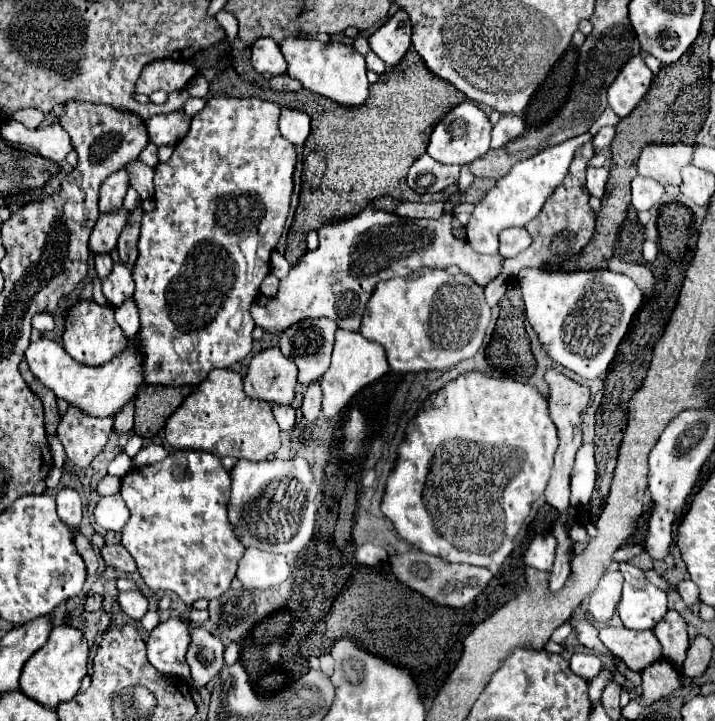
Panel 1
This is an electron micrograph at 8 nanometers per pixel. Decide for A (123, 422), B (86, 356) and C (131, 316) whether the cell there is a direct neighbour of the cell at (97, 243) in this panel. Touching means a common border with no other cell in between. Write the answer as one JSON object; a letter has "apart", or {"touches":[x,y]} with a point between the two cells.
{"A":"apart","B":"apart","C":"apart"}

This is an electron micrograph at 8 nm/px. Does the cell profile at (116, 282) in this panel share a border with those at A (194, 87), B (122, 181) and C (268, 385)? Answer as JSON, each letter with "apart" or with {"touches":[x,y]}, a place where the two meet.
{"A":"apart","B":"apart","C":"apart"}

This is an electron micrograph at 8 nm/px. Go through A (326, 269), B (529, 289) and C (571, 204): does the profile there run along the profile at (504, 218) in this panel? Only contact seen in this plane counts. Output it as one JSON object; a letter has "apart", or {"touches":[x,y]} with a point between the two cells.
{"A":{"touches":[476,250]},"B":"apart","C":{"touches":[559,185]}}

